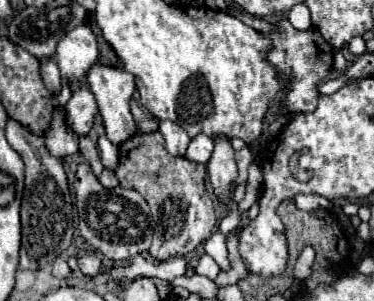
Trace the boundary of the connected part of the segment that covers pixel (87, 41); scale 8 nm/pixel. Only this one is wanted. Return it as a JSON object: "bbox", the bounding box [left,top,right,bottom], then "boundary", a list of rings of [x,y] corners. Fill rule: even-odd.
{"bbox":[53,25,99,83],"boundary":[[[79,25],[59,41],[53,59],[59,65],[63,79],[77,83],[87,77],[89,67],[93,67],[93,63],[99,59],[97,37],[87,25]]]}

